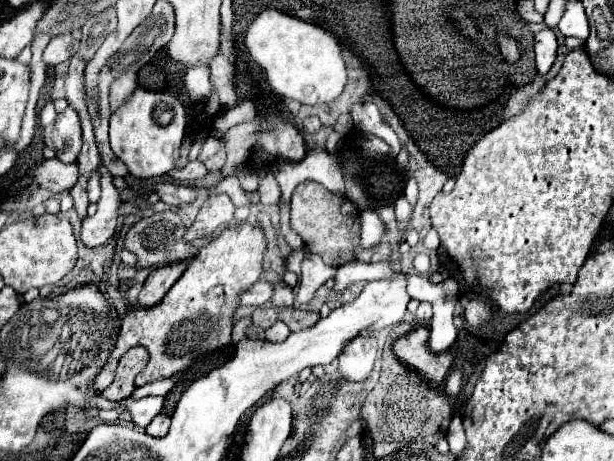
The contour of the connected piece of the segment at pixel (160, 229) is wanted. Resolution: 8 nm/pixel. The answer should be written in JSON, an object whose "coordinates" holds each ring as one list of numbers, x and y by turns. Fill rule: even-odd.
{"coordinates":[[167,209,167,211,155,213,151,217,145,217,145,219,137,221,125,237,125,247,131,253,137,255,137,259,139,259,137,269,157,267,157,265,171,265,171,263,189,259,189,243,183,241,183,233,185,233,185,225,183,225,181,217]]}

